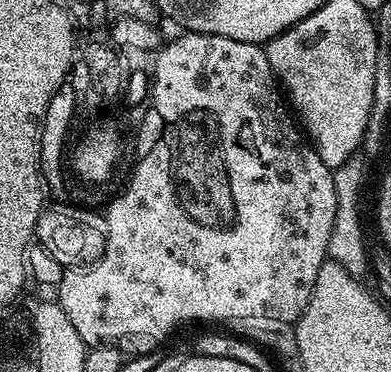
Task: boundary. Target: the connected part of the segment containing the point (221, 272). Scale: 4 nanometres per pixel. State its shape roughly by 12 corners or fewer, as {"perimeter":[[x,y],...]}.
{"perimeter":[[266,47],[153,56],[164,119],[57,302],[143,356],[294,325],[335,173]]}

